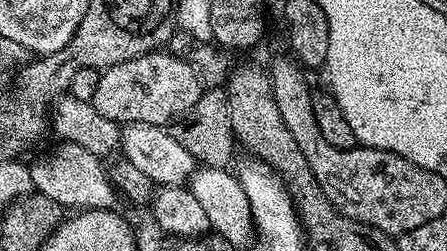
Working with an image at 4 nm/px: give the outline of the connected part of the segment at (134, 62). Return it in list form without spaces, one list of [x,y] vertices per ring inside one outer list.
[[[168,50],[149,51],[146,55],[111,65],[101,71],[99,86],[95,89],[93,108],[103,117],[120,123],[146,123],[165,127],[181,118],[199,101],[203,90],[198,68],[184,63],[177,55],[168,55]]]

